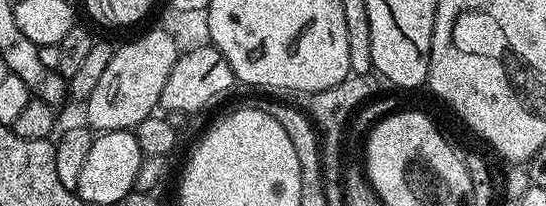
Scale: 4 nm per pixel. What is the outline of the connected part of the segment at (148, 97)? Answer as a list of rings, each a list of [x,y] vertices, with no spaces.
[[[155,27],[148,31],[144,37],[139,37],[136,41],[127,41],[123,46],[116,48],[109,59],[109,67],[105,67],[97,87],[93,87],[93,95],[85,102],[87,109],[86,124],[92,130],[99,133],[108,133],[118,129],[134,130],[135,126],[141,123],[141,119],[152,116],[159,109],[161,91],[165,88],[165,83],[169,80],[169,71],[173,71],[175,61],[179,58],[180,49],[174,42],[172,35],[162,27]]]

